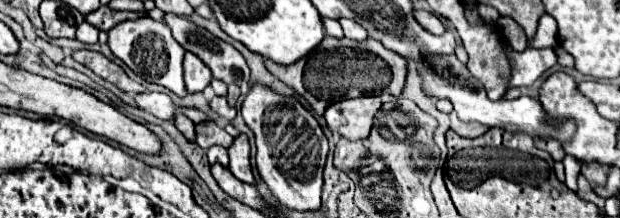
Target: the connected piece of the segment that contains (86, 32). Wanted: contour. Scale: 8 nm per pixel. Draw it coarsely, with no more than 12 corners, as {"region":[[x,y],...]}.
{"region":[[85,21],[77,27],[77,41],[97,43],[99,31]]}

